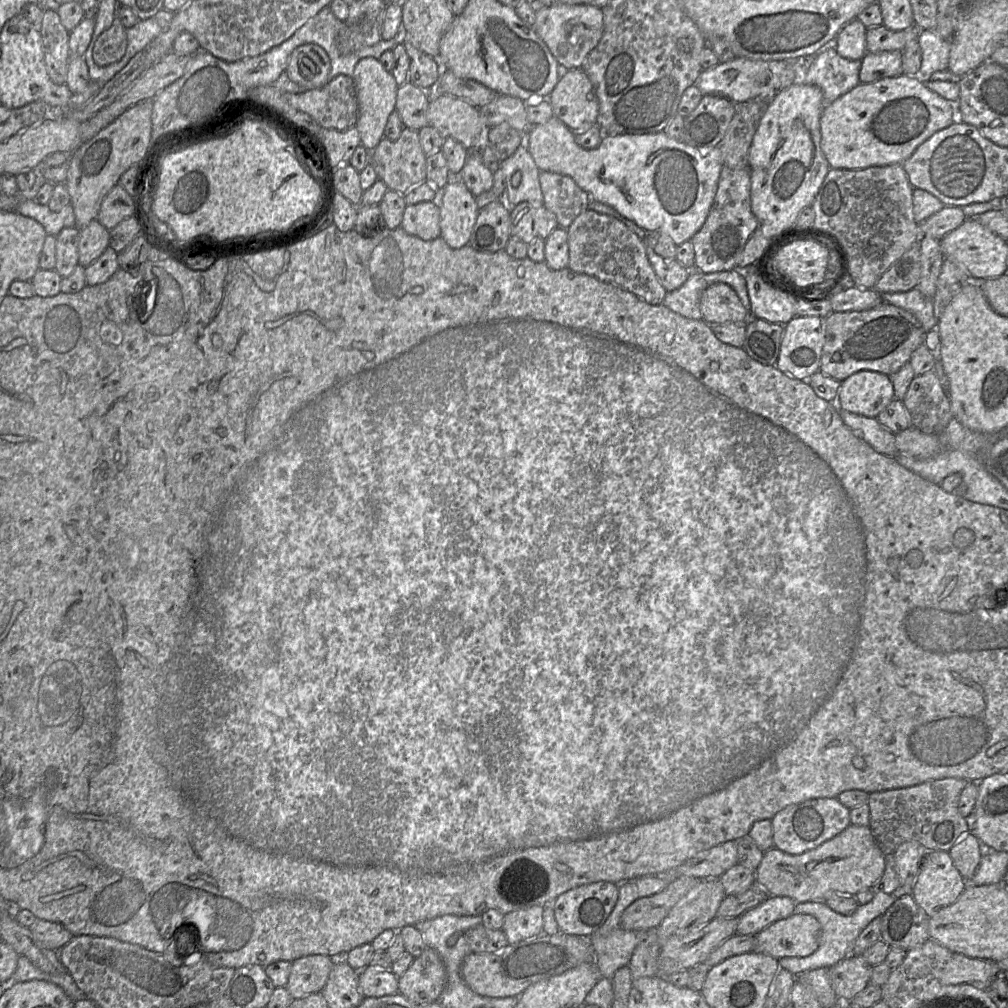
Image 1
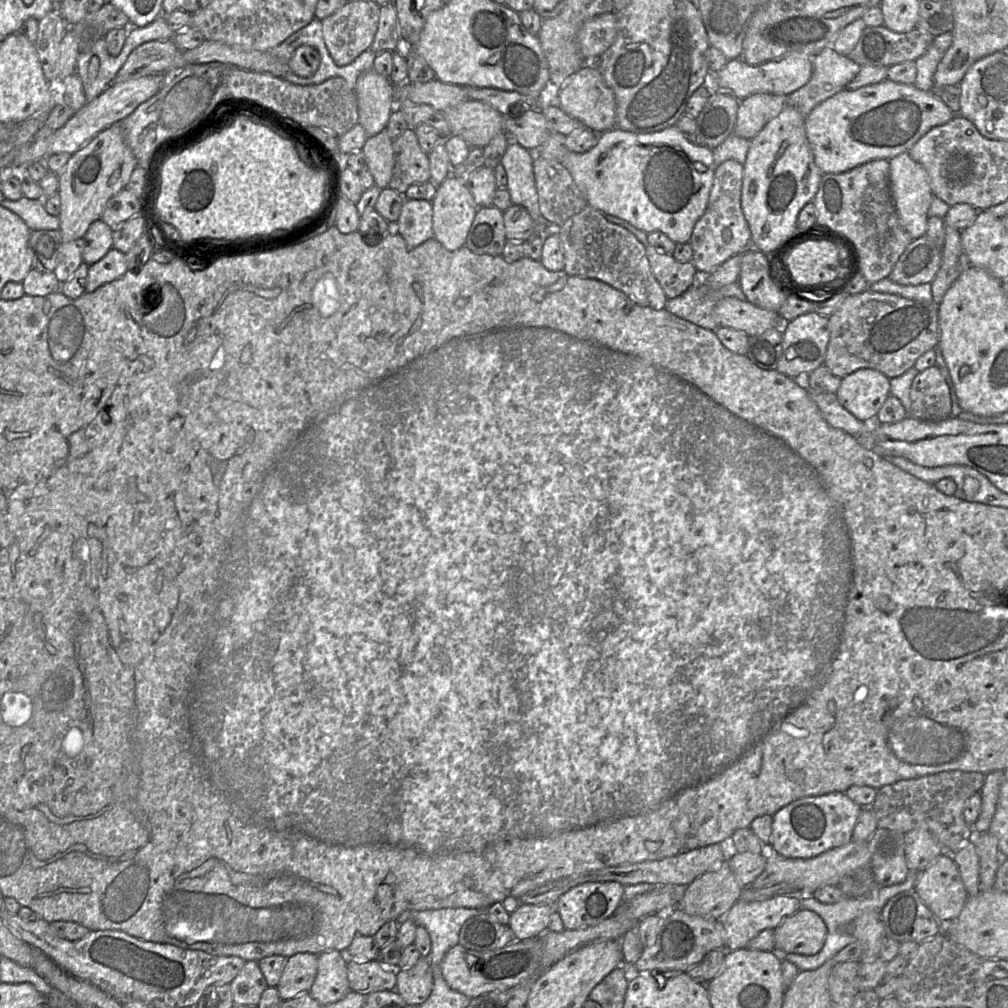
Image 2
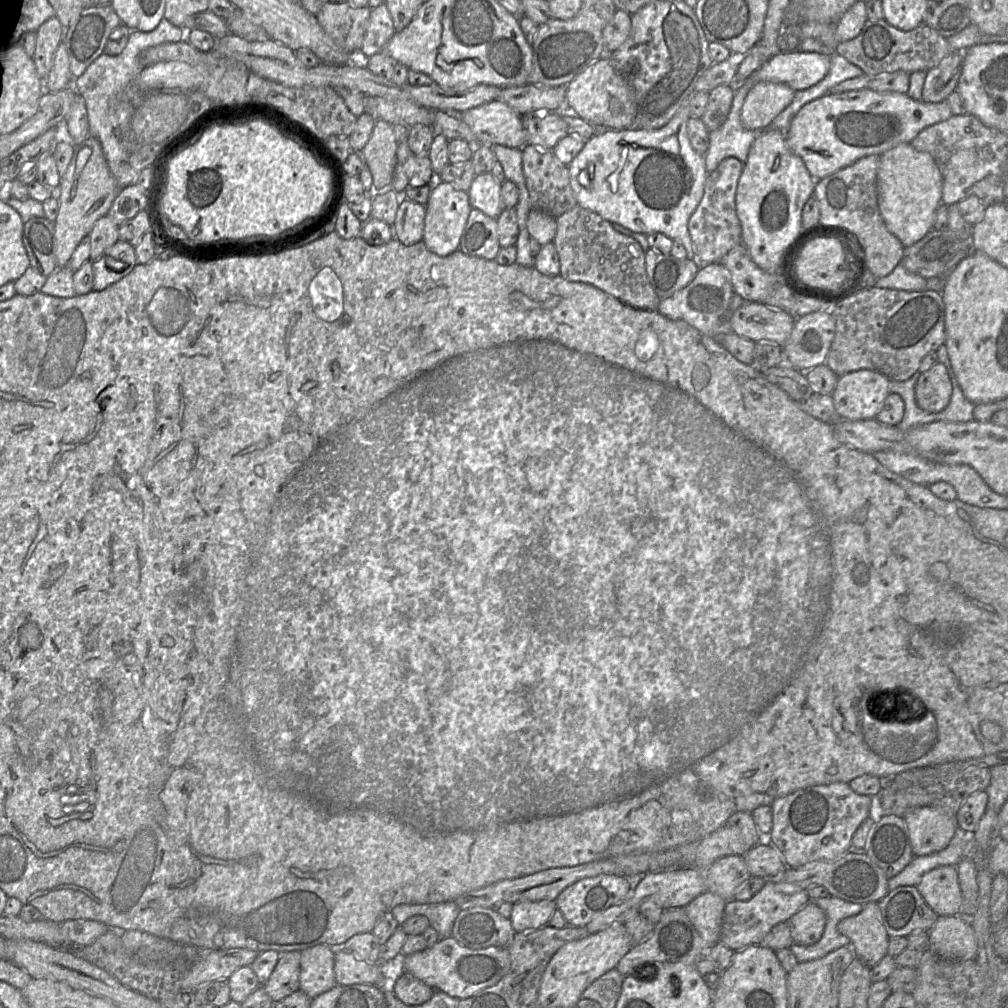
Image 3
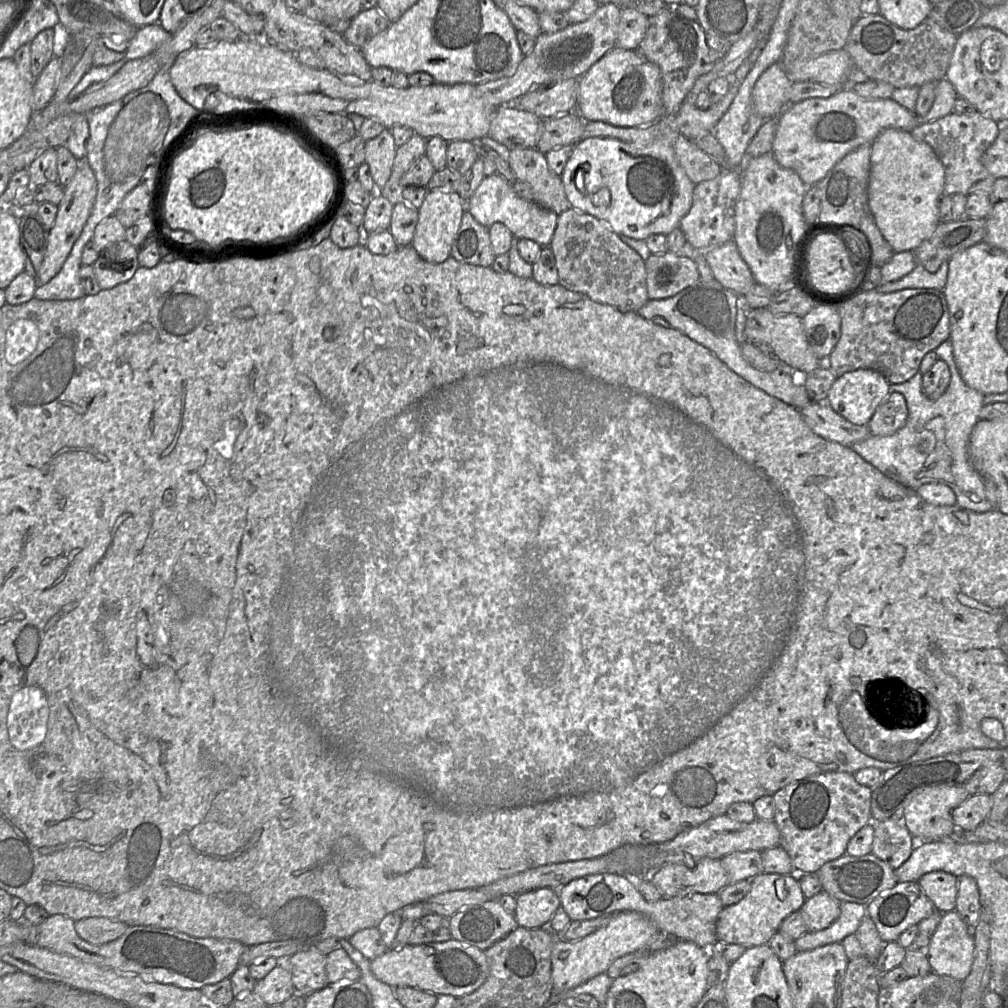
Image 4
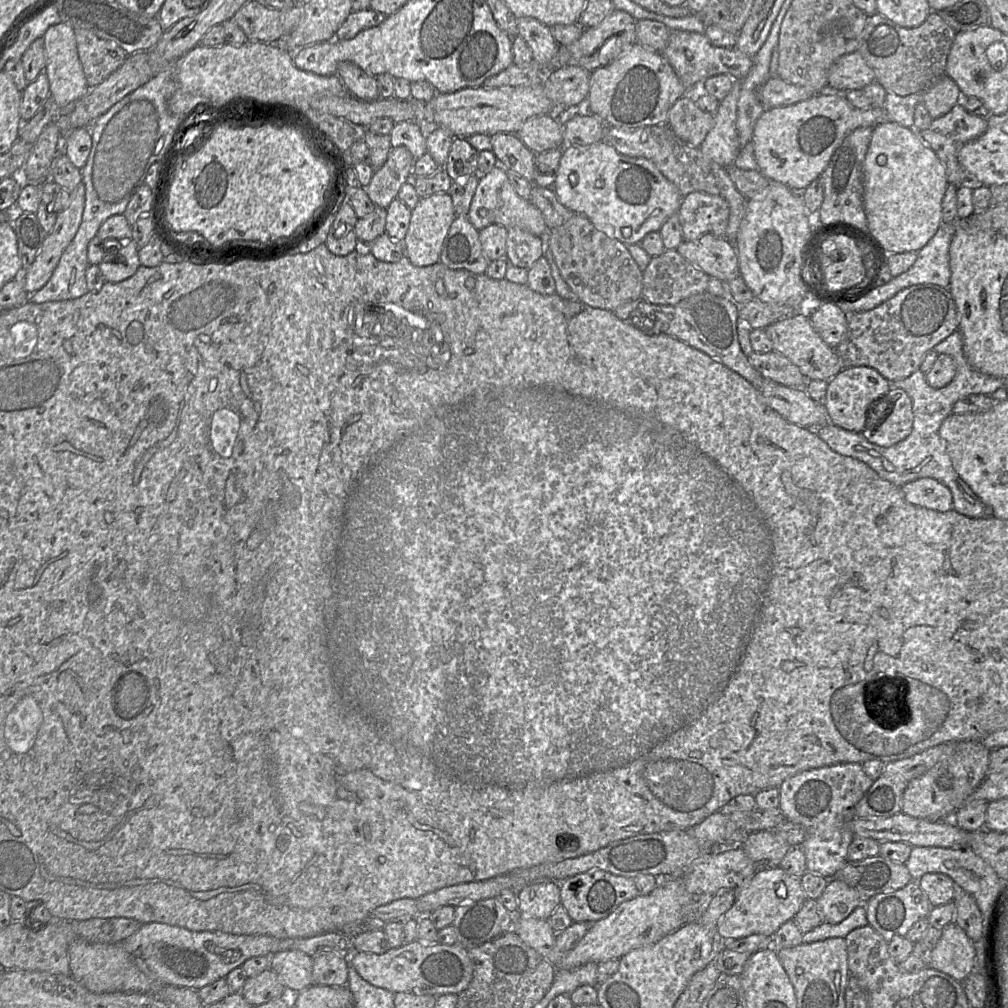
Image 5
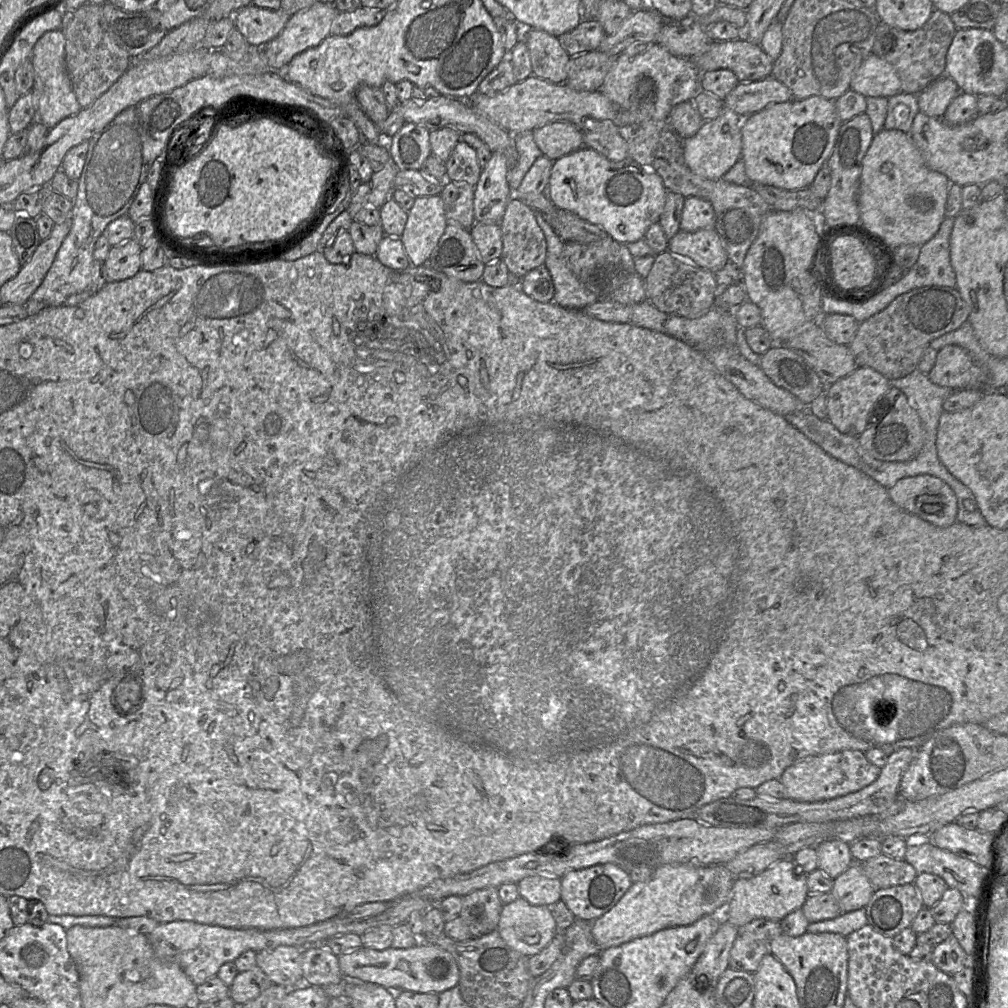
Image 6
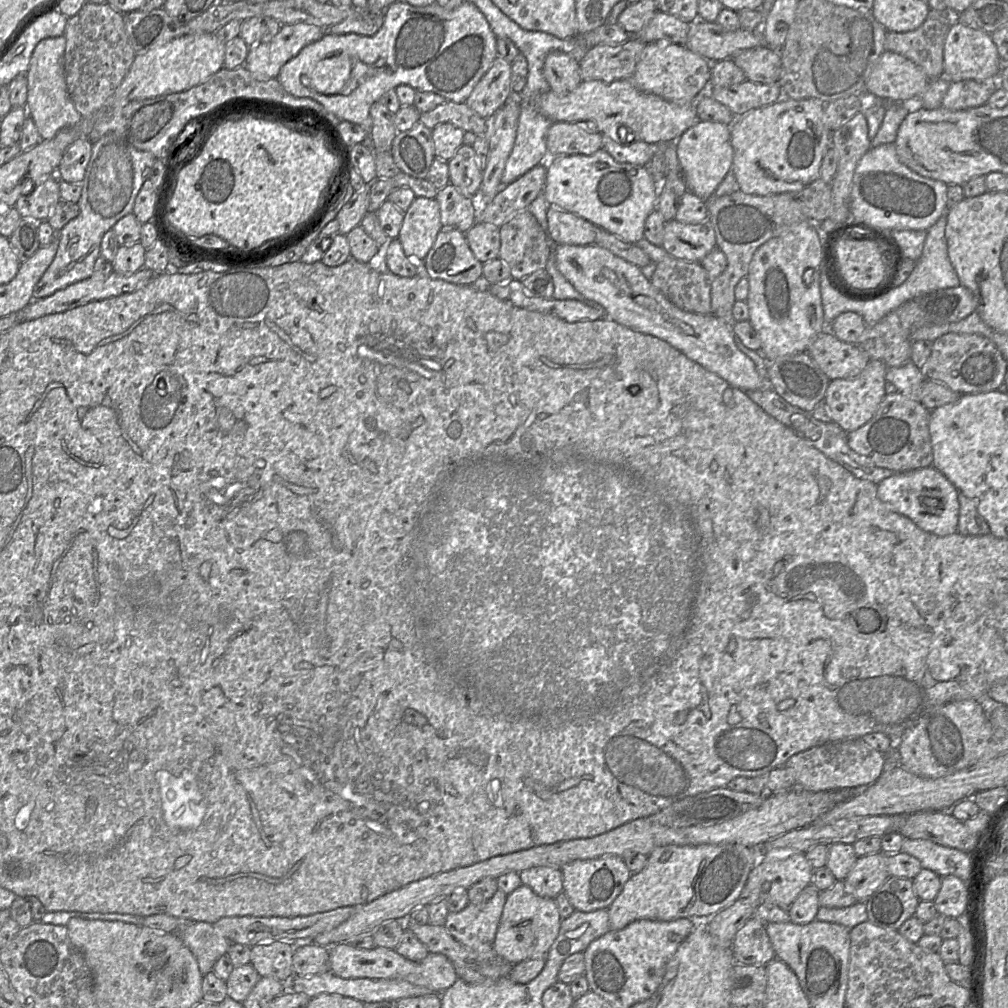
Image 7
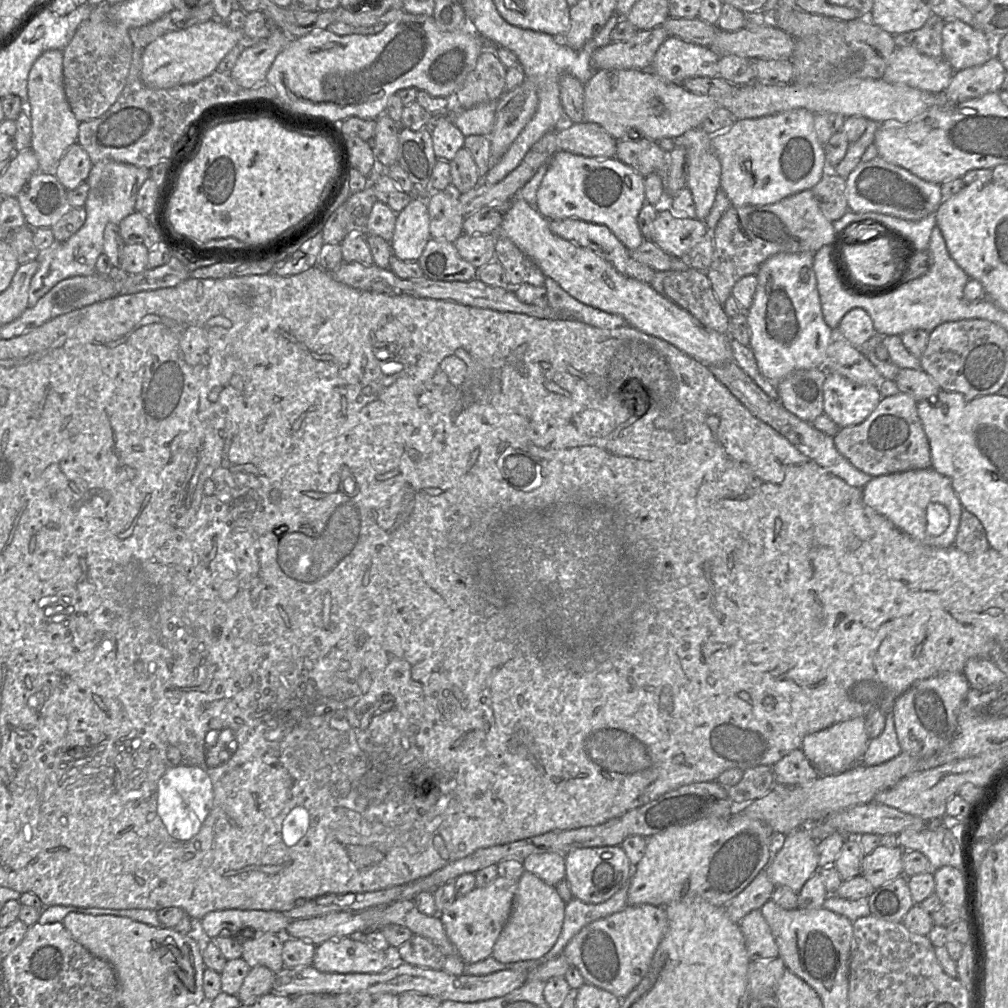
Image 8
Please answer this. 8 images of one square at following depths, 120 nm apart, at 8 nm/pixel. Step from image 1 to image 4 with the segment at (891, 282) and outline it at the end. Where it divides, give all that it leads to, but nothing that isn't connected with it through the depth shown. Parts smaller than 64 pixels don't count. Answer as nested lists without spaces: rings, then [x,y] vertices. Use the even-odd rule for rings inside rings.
[[[966,218],[960,221],[939,223],[932,236],[924,240],[913,254],[918,264],[935,273],[944,261],[984,240],[986,219]]]

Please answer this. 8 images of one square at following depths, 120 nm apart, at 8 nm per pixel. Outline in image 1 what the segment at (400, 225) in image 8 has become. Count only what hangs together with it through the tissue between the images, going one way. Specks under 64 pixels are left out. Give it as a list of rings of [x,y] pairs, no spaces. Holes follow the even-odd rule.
[[[462,181],[436,189],[440,208],[440,237],[453,249],[468,245],[479,207],[476,197]]]

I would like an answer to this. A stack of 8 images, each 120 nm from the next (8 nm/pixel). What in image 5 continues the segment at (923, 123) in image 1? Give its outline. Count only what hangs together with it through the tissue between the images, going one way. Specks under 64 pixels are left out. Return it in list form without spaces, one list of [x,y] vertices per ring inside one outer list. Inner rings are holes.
[[[948,76],[940,78],[921,96],[921,102],[933,119],[947,114],[961,101],[962,93],[958,85]],[[835,91],[815,94],[793,105],[765,109],[755,124],[751,139],[757,169],[770,181],[780,182],[795,193],[801,194],[813,180],[820,177],[836,149],[852,131],[859,127],[875,127],[886,120],[885,109],[855,108],[846,100],[843,93]]]

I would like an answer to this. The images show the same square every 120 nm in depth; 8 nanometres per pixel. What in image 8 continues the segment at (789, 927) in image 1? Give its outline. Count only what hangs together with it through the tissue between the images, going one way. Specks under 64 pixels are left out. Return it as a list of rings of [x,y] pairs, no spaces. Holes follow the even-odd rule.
[[[878,846],[863,858],[861,874],[875,889],[903,876],[902,856],[904,851],[908,850],[899,846],[894,848]]]

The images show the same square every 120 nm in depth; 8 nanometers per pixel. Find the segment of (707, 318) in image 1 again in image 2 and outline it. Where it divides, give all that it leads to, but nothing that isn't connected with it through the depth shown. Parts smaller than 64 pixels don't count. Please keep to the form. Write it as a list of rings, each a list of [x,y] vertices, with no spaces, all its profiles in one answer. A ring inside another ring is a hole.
[[[725,297],[715,306],[715,319],[719,326],[743,331],[748,336],[757,336],[770,328],[784,331],[789,321],[778,312],[758,307],[748,300]]]

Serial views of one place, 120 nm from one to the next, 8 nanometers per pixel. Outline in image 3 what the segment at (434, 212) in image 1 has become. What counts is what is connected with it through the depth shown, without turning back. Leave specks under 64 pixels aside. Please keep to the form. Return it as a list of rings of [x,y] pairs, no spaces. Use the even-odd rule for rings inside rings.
[[[404,197],[401,198],[401,203],[397,209],[394,223],[392,224],[394,239],[397,239],[405,246],[411,246],[415,243],[422,241],[424,234],[424,220],[426,215],[426,207],[417,202],[408,200]]]

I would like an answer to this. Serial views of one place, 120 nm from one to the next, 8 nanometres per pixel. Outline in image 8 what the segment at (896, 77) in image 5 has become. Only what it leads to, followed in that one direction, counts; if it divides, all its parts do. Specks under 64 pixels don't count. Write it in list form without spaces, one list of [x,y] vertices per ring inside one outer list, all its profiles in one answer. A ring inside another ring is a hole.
[[[931,14],[926,23],[912,32],[894,35],[897,48],[913,47],[919,52],[935,57],[943,57],[942,30],[945,20],[935,14]]]

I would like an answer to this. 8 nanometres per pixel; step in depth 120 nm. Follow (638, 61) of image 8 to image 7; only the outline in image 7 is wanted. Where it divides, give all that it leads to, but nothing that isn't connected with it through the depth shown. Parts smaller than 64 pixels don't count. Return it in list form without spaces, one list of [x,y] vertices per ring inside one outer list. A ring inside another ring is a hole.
[[[630,37],[619,45],[597,45],[590,48],[579,61],[582,82],[611,83],[631,79],[646,43]]]

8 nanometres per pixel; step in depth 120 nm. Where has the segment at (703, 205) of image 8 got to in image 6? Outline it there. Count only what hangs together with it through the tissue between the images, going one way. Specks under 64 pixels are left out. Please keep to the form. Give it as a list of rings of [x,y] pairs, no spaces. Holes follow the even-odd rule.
[[[724,106],[719,117],[705,121],[693,137],[683,141],[684,160],[693,173],[706,179],[718,180],[741,159],[741,118]]]

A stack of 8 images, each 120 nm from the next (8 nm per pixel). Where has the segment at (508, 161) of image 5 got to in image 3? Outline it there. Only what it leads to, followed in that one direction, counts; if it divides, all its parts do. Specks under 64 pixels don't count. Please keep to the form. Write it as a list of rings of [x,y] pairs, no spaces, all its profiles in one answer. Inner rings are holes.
[[[530,144],[521,149],[522,168],[532,207],[557,218],[577,206],[568,166],[561,163],[550,150],[541,150]]]

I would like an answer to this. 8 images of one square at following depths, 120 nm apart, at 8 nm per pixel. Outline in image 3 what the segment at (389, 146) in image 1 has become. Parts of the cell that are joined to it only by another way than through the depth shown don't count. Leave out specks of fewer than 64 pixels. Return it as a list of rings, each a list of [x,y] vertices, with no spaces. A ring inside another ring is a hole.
[[[407,141],[399,142],[391,188],[402,196],[406,188],[433,185],[435,182],[436,174],[429,157],[418,157],[410,150]]]

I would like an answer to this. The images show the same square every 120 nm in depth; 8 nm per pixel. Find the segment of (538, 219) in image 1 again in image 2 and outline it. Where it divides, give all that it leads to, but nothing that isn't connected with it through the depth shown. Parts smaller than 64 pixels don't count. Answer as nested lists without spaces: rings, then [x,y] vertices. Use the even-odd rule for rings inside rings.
[[[512,204],[503,212],[507,242],[528,242],[540,232],[526,208]]]

